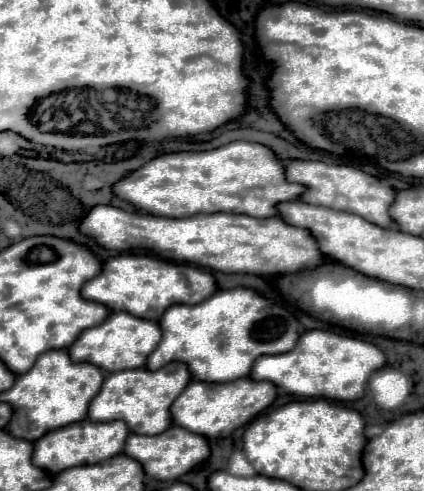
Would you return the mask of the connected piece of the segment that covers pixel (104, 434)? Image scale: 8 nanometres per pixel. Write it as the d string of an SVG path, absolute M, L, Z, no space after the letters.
M80 421L68 427L56 429L42 439L34 441L34 465L44 469L48 475L58 475L62 469L70 469L76 465L94 465L104 459L110 459L122 453L122 445L126 445L126 437L130 429L126 429L124 421L110 421L110 423L94 423L94 421Z

